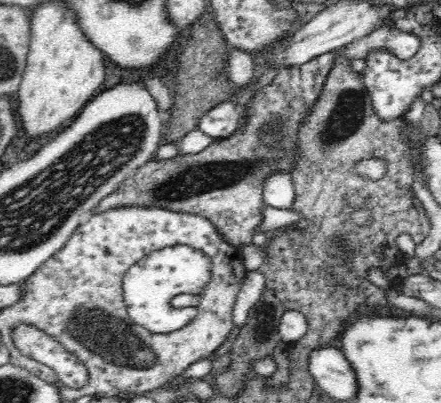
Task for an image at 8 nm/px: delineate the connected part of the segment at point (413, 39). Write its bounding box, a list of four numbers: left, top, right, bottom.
[331,27,420,60]

